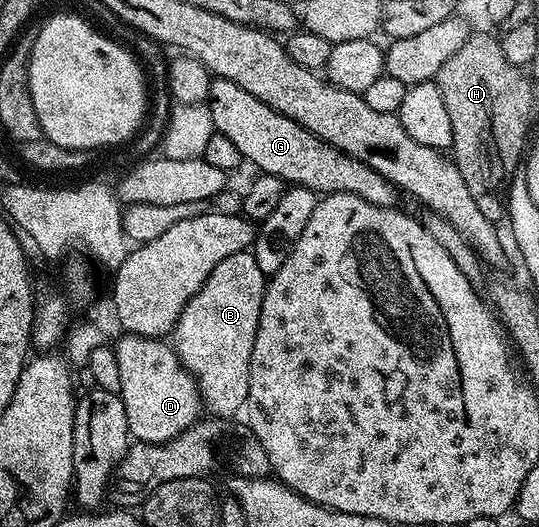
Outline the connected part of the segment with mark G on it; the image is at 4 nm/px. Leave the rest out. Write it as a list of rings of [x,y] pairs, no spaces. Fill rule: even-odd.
[[[214,78],[209,85],[207,106],[214,132],[230,139],[235,149],[239,149],[242,160],[246,164],[254,163],[260,174],[274,175],[286,185],[306,187],[322,196],[336,195],[342,191],[363,197],[365,201],[371,201],[371,205],[380,207],[392,207],[398,202],[397,188],[375,173],[375,169],[318,139],[294,119],[288,119],[259,101],[259,97],[251,97],[251,93],[235,85],[235,81]]]

